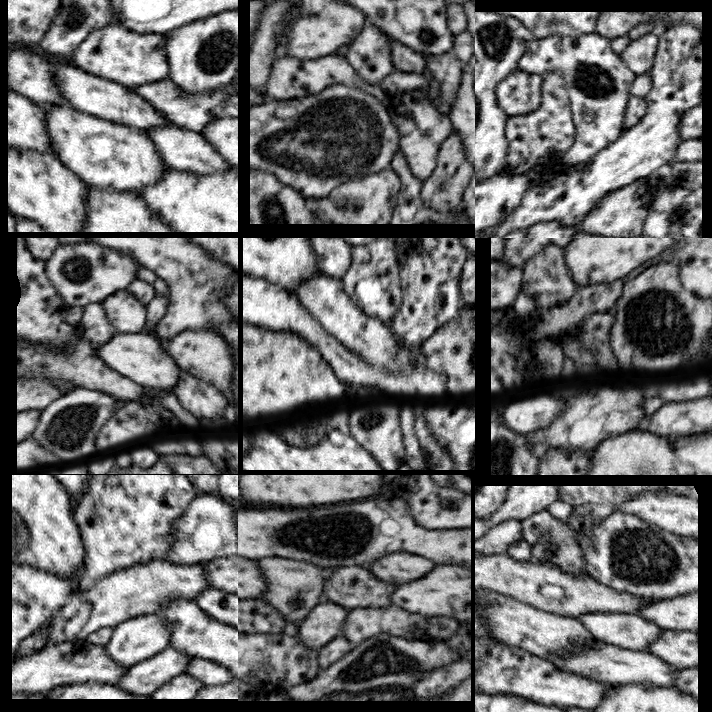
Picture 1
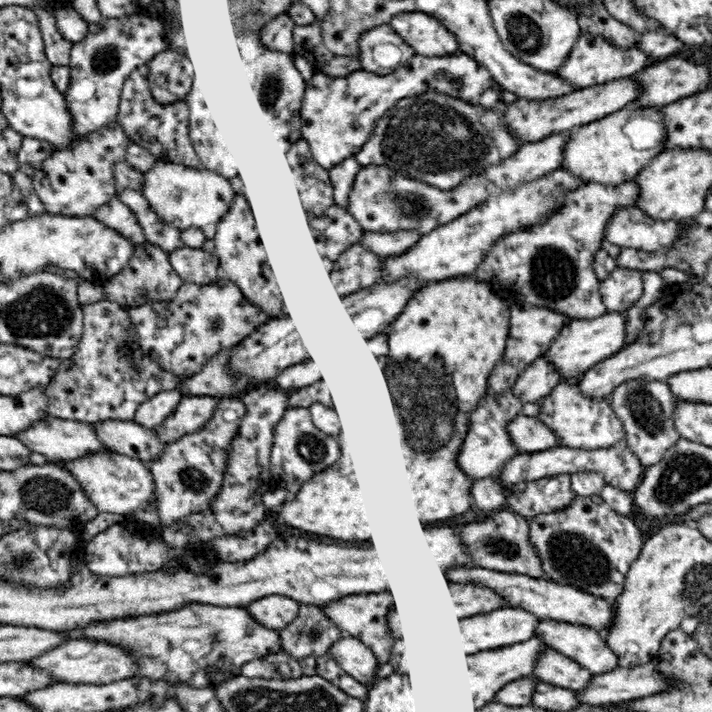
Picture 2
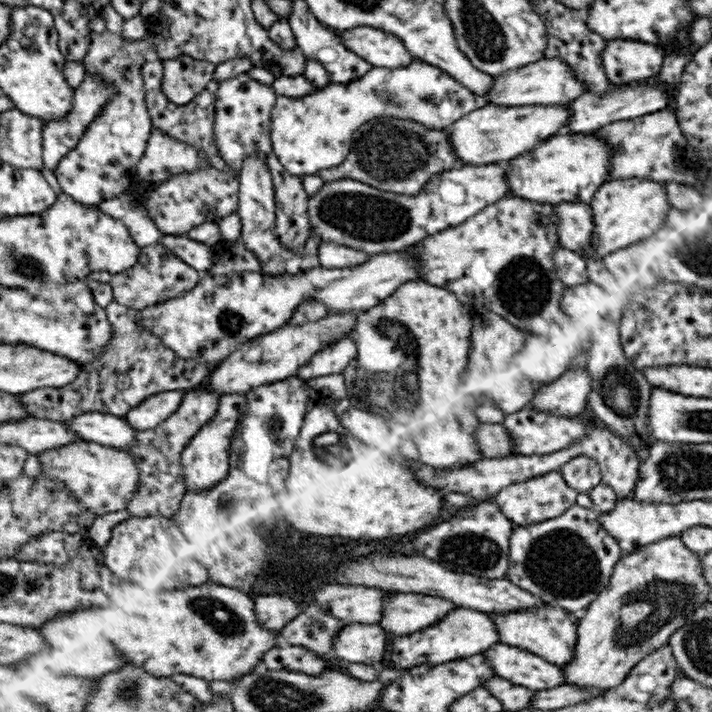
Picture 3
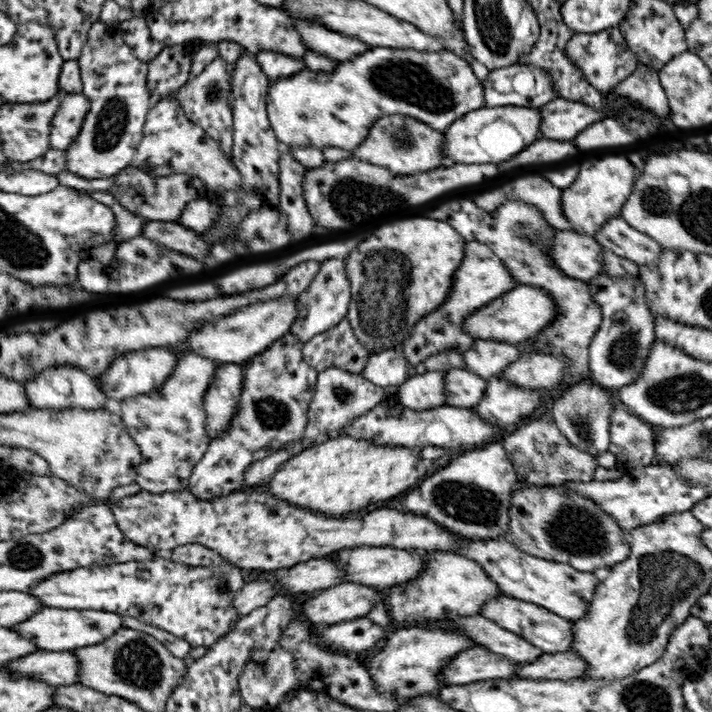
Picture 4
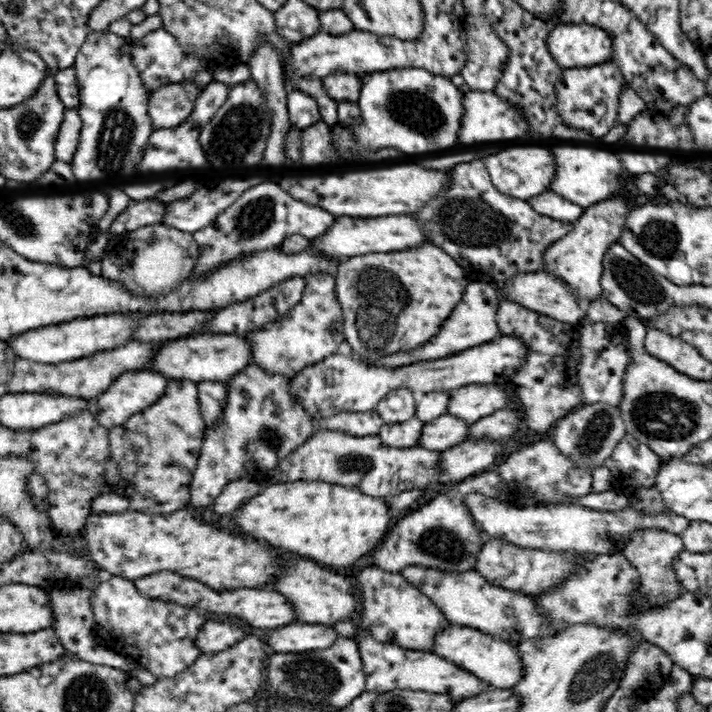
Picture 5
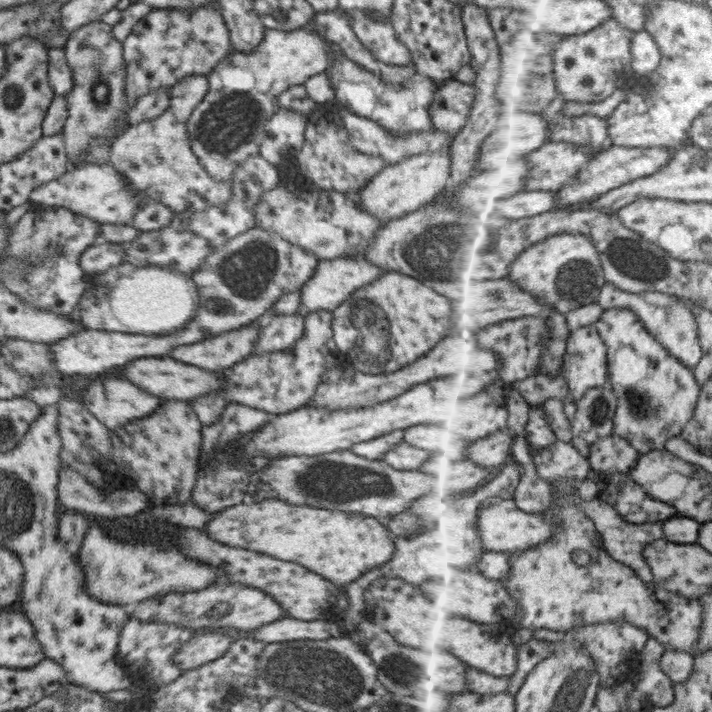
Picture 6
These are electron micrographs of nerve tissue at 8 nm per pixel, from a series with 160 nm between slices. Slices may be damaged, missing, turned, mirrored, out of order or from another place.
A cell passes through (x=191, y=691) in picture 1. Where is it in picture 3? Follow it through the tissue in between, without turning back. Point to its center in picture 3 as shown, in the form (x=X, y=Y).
(x=514, y=699)

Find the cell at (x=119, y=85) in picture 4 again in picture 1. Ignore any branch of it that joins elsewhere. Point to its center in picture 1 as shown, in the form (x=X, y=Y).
(x=621, y=213)

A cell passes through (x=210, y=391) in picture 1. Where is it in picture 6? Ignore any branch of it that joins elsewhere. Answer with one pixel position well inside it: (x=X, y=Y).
(x=473, y=420)

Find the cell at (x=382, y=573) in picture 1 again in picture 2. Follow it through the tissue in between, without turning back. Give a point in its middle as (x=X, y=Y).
(x=275, y=611)

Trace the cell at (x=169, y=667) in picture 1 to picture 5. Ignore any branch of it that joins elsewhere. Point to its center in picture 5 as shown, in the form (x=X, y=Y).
(x=492, y=659)

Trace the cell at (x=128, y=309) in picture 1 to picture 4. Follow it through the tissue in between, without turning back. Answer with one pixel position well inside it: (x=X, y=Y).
(x=577, y=256)

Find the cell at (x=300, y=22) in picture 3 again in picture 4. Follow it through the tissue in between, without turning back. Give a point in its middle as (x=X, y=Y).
(x=328, y=42)

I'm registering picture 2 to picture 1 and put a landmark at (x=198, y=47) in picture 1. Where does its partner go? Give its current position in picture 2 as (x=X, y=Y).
(x=550, y=40)

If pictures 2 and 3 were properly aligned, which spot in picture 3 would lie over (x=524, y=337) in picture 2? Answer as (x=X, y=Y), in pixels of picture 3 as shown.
(x=498, y=350)

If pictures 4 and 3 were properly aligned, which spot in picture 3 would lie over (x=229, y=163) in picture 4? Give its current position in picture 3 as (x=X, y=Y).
(x=230, y=181)

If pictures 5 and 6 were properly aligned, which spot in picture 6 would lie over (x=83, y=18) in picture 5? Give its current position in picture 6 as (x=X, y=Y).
(x=69, y=4)

